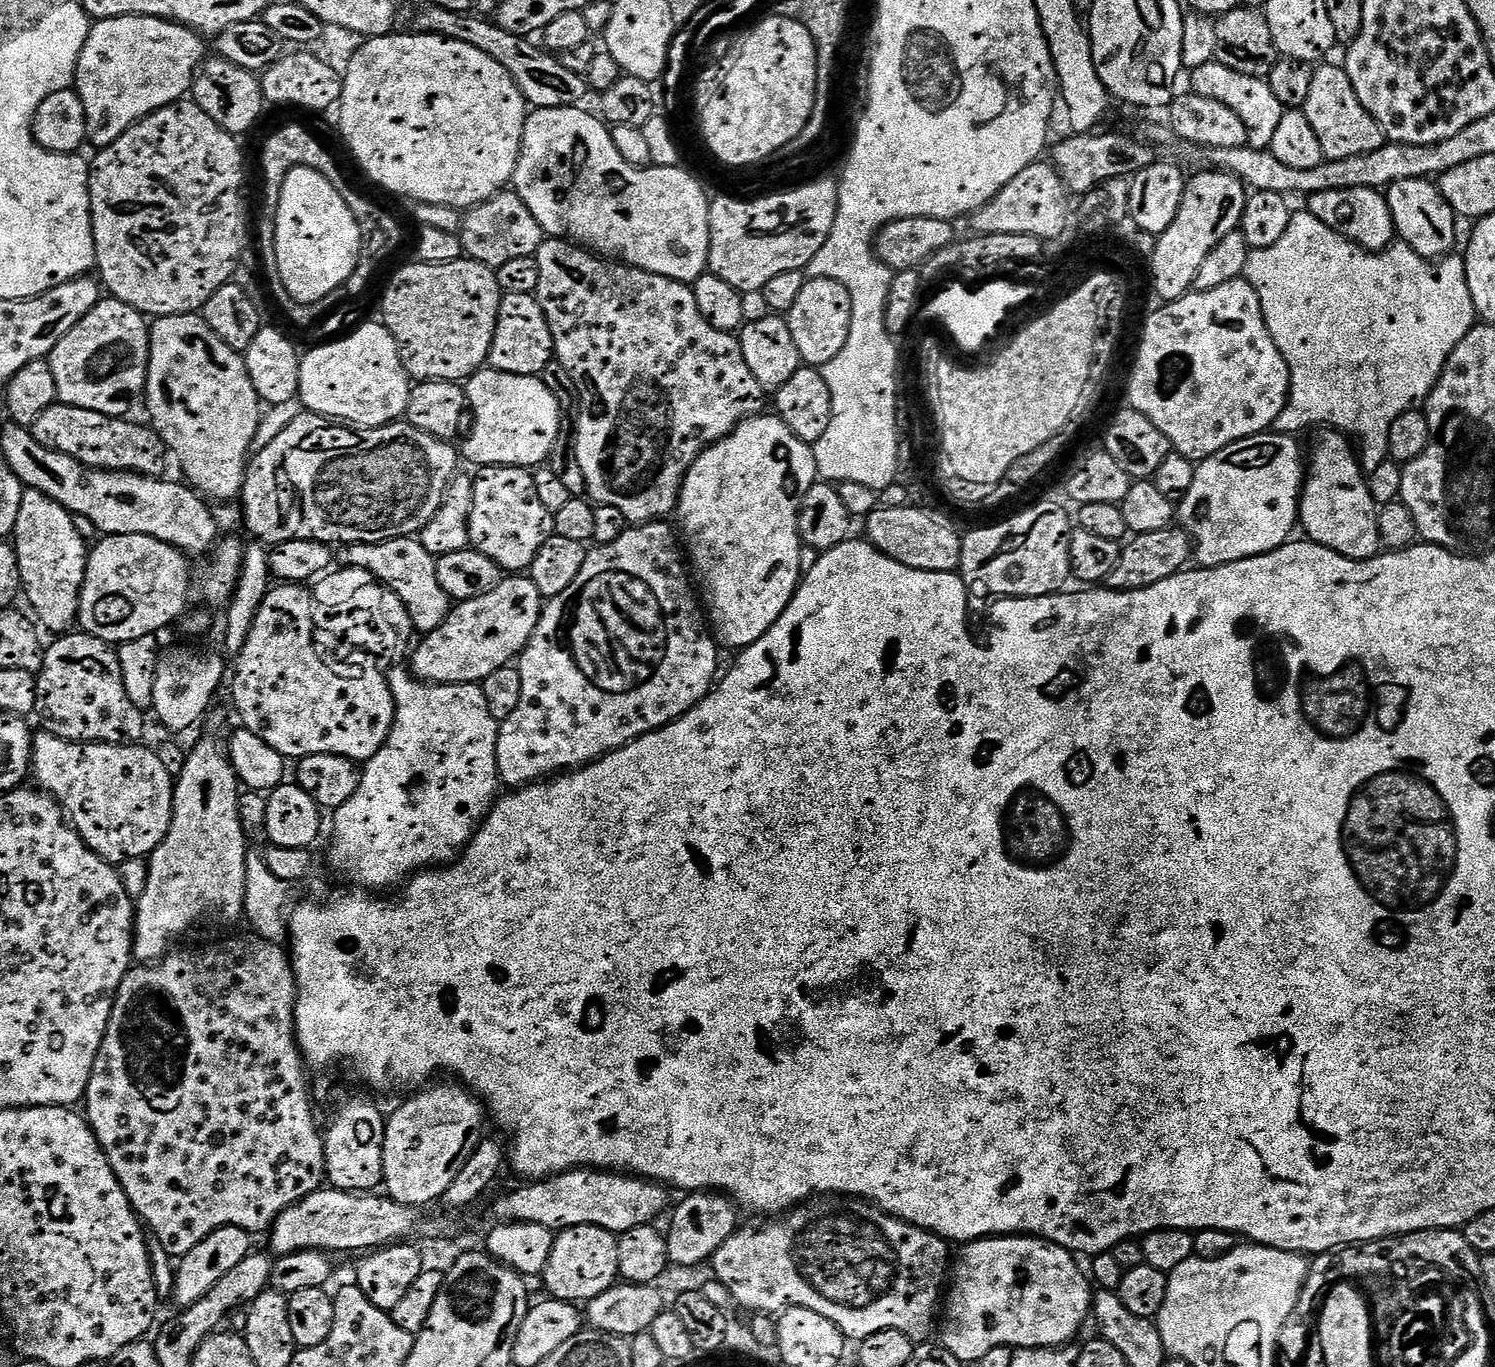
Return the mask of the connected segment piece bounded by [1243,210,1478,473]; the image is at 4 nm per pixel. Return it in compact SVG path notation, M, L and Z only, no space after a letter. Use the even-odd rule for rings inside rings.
M1306 210L1293 211L1290 226L1286 226L1286 234L1278 238L1278 242L1269 248L1253 248L1249 251L1248 261L1244 267L1243 279L1258 294L1258 302L1262 306L1262 314L1266 322L1266 330L1270 330L1270 338L1274 338L1274 346L1282 354L1286 366L1290 370L1290 390L1288 391L1288 404L1278 414L1274 428L1277 432L1285 434L1300 434L1303 428L1328 429L1347 434L1355 438L1364 447L1362 452L1362 467L1365 473L1378 470L1384 460L1389 459L1388 443L1390 442L1390 426L1394 426L1394 418L1407 412L1415 412L1427 401L1428 395L1440 381L1442 370L1458 342L1466 338L1466 334L1477 323L1474 298L1470 298L1470 286L1466 280L1464 261L1459 255L1449 254L1431 264L1423 260L1419 254L1403 242L1393 242L1389 248L1382 252L1367 252L1359 248L1354 242L1347 240L1342 234L1330 230L1326 222L1318 222L1314 214Z

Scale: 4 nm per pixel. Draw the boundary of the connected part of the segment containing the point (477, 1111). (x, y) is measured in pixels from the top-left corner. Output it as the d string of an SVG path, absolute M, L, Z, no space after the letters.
M433 1083L417 1091L413 1100L387 1117L383 1187L398 1202L413 1206L425 1206L435 1200L437 1203L450 1190L450 1182L458 1178L462 1166L470 1162L470 1154L485 1139L483 1103L463 1083L452 1083L456 1084Z

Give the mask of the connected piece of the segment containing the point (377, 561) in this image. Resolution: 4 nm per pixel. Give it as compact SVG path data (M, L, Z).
M403 536L377 544L349 544L343 549L343 563L350 568L361 568L374 574L380 583L387 586L406 606L417 633L427 634L438 630L448 617L450 601L442 582L438 582L437 557L430 555L419 539Z

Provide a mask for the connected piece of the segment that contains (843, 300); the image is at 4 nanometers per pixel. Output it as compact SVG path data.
M830 278L805 279L794 306L790 306L786 313L790 338L794 338L794 346L798 346L801 361L805 365L823 369L826 362L838 358L842 346L846 346L846 338L850 338L851 317L850 294L842 282L834 282Z

